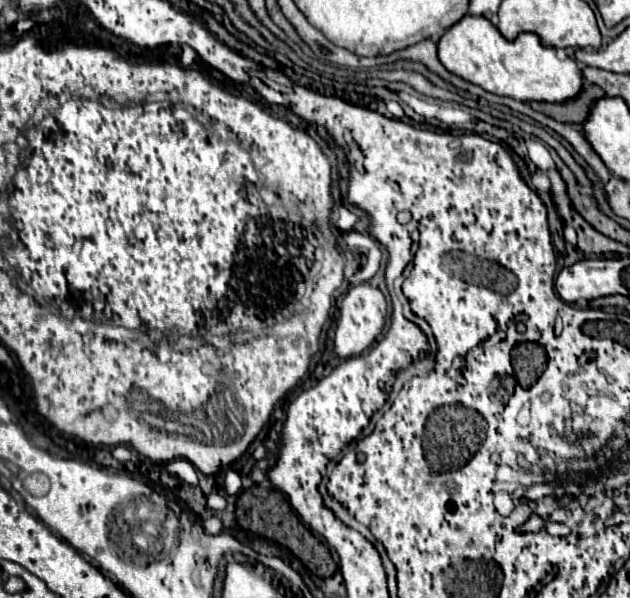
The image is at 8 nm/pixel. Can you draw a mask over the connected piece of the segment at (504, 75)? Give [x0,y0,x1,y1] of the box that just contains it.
[438,16,584,104]

